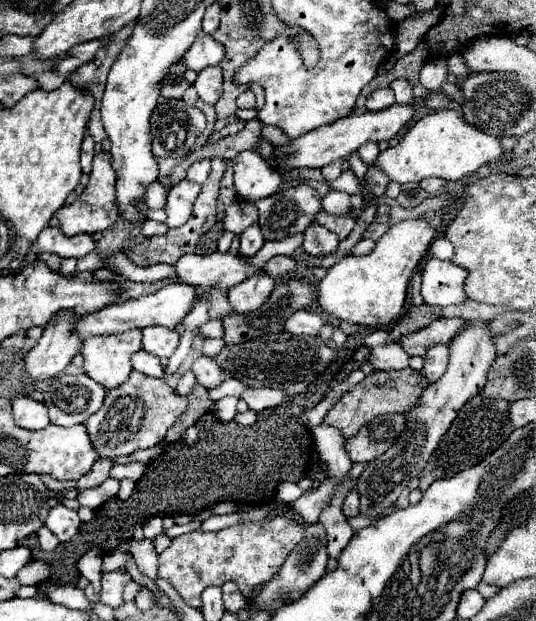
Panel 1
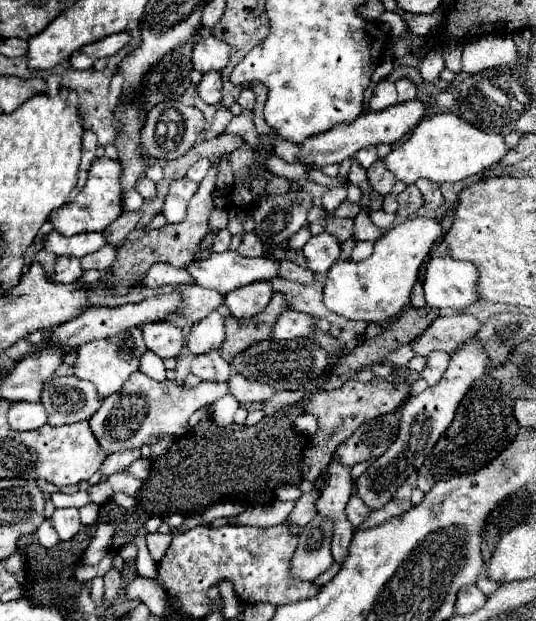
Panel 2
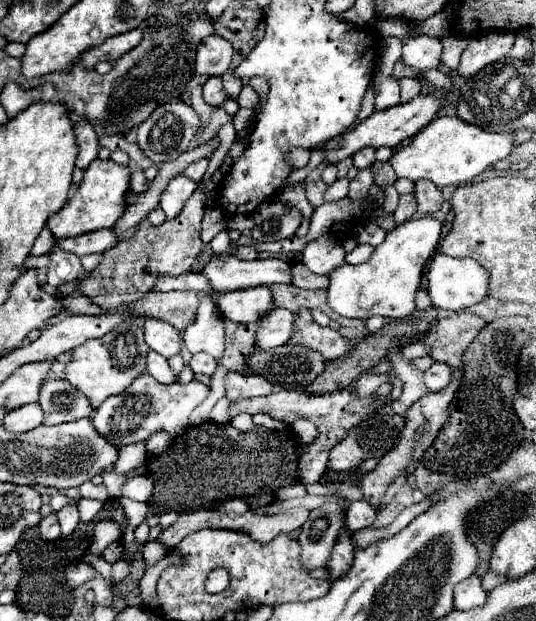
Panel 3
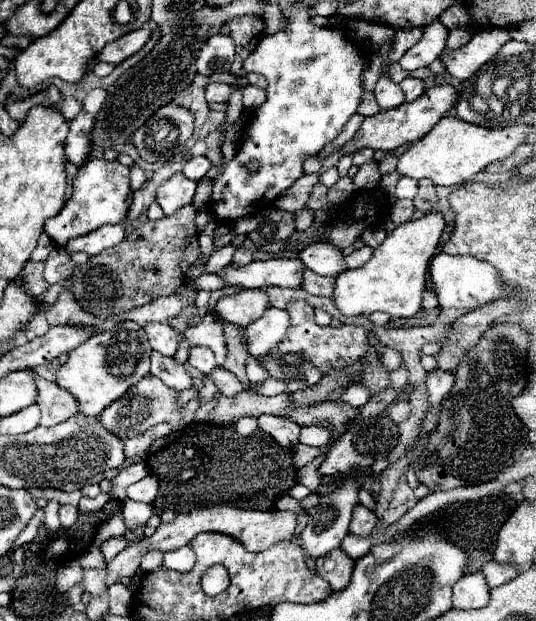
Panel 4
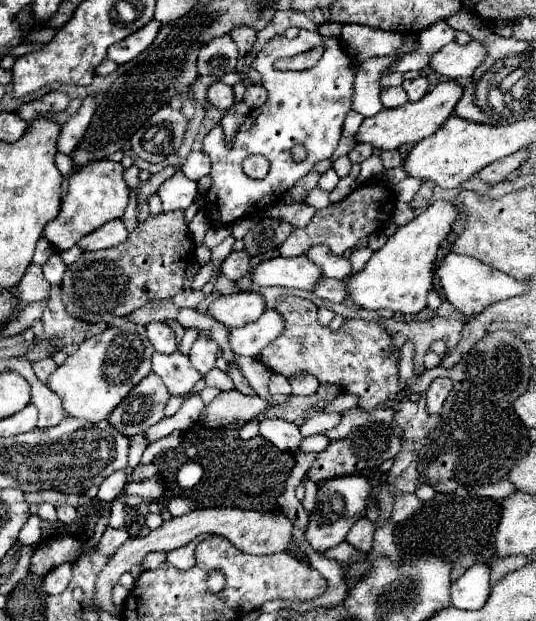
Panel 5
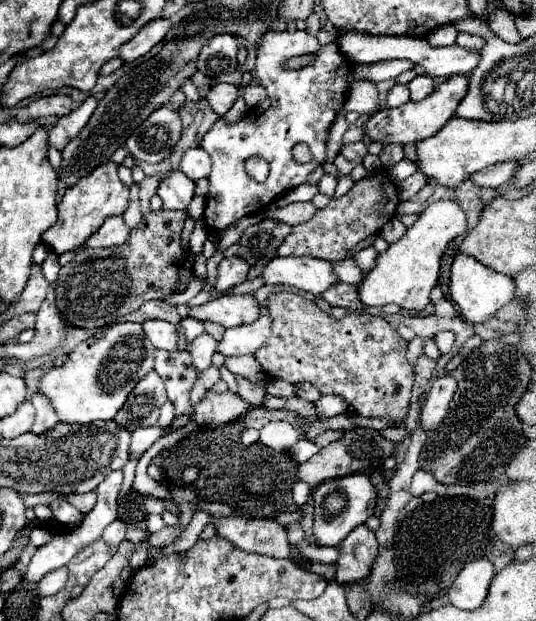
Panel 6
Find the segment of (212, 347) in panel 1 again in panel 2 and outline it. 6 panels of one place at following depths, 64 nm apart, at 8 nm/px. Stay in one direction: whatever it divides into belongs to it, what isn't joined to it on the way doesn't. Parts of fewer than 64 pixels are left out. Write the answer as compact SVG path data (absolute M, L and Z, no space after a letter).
M218 350L206 353L212 360L215 370L216 370L216 382L224 382L227 381L231 369L229 364L220 356Z

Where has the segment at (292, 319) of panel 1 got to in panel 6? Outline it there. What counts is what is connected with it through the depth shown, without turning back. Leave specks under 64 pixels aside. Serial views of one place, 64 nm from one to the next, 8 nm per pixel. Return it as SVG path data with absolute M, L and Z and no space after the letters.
M264 314L252 324L228 328L222 340L218 342L218 352L226 358L254 354L268 340L270 332L272 332L272 318Z

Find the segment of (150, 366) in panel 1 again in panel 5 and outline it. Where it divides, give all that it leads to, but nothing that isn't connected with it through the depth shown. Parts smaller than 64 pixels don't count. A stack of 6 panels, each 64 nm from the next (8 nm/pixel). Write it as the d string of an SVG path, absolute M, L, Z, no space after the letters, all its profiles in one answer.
M178 350L172 354L154 352L152 372L156 372L162 378L172 396L186 396L200 380L200 372L196 372L188 356Z

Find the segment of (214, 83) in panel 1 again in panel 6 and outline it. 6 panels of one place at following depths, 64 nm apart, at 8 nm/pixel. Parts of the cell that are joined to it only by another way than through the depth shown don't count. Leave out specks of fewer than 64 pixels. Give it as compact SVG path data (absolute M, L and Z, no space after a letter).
M220 82L220 84L212 86L208 96L206 96L208 104L212 106L212 110L218 116L224 116L232 108L236 98L238 98L238 88L234 84L226 84L226 82Z

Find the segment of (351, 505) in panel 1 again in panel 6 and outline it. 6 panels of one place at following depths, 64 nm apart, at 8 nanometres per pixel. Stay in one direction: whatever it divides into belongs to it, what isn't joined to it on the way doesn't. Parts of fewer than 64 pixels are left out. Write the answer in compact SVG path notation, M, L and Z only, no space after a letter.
M358 526L356 530L352 530L348 534L348 538L344 538L338 546L338 560L336 560L336 580L362 580L366 578L370 572L372 572L372 566L376 562L376 556L378 556L378 542L376 542L376 536L372 530L368 530L368 526Z

